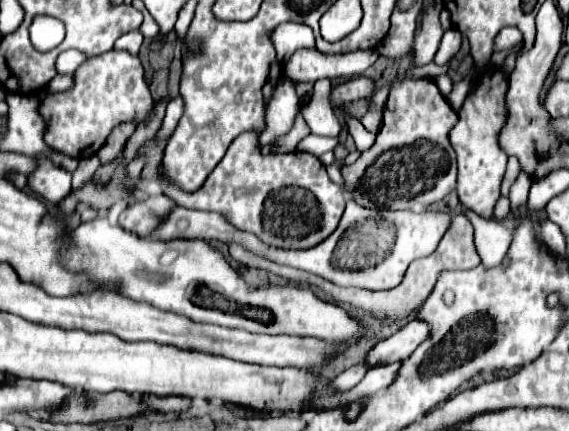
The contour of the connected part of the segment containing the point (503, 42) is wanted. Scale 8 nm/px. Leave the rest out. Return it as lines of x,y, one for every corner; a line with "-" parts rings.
503,28
495,38
495,50
509,50
519,40
523,40
523,34
517,28

